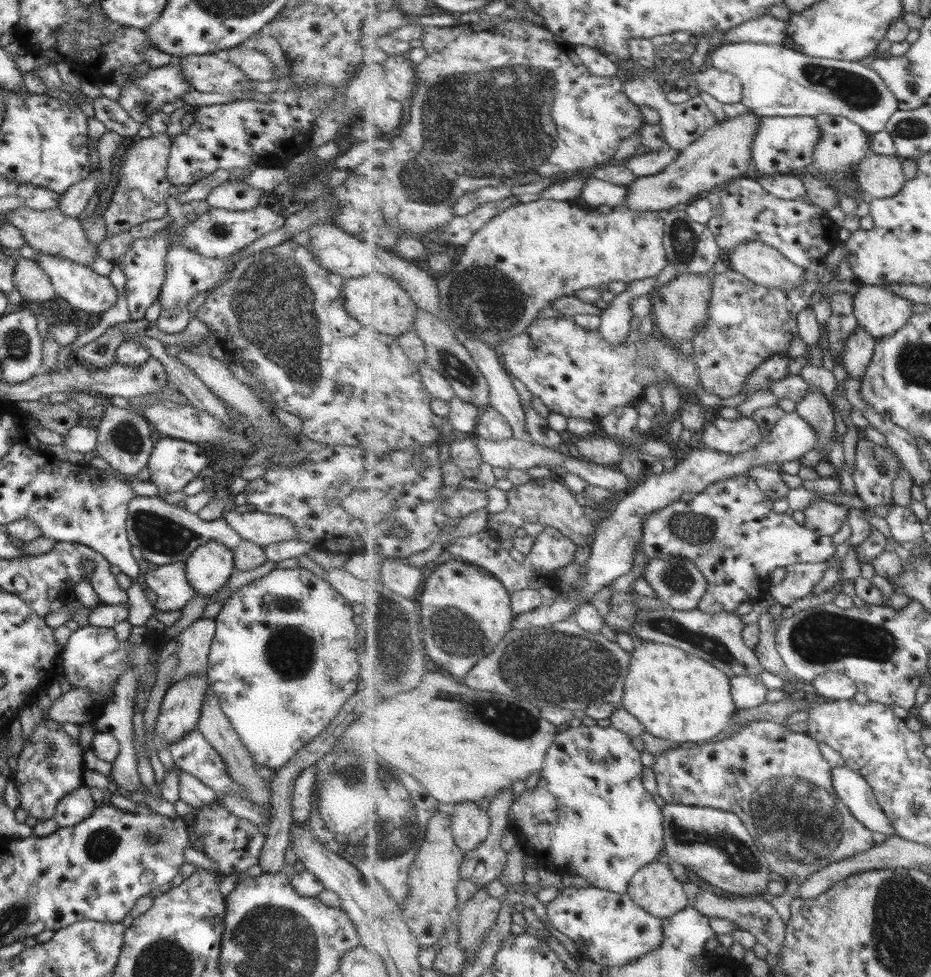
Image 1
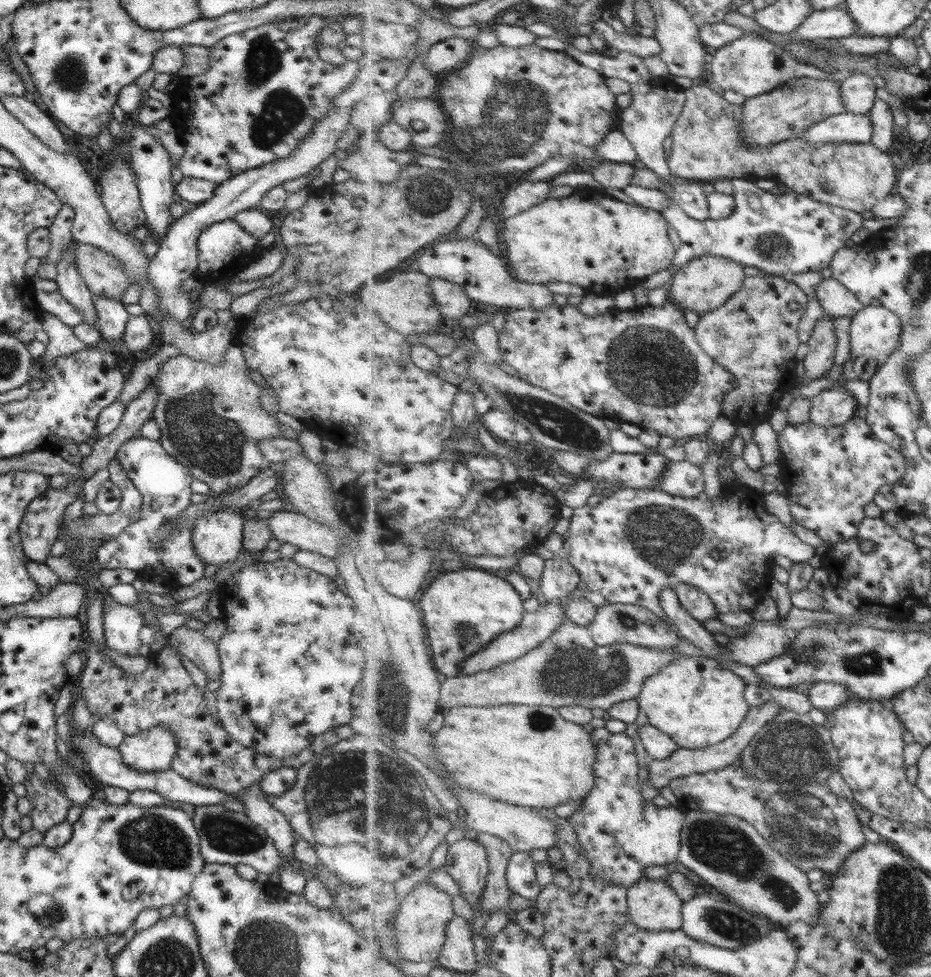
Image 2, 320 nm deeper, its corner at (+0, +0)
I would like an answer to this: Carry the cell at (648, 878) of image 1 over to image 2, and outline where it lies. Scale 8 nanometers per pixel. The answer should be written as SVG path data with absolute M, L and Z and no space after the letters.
M641 878L628 889L631 918L643 930L679 930L684 925L684 899L666 880Z

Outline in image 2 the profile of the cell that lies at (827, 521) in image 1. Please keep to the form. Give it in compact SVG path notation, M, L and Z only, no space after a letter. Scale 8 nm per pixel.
M856 416L841 426L824 427L813 421L787 424L779 432L778 441L782 452L779 462L781 482L789 494L791 516L797 525L813 531L829 546L857 537L865 518L865 506L875 500L877 490L885 484L901 482L909 468L905 455L877 437L865 418Z

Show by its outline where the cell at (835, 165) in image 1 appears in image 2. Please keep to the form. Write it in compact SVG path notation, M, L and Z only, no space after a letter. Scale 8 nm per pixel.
M855 71L853 75L840 82L841 100L846 104L845 112L849 114L870 113L877 101L877 87L868 74Z

